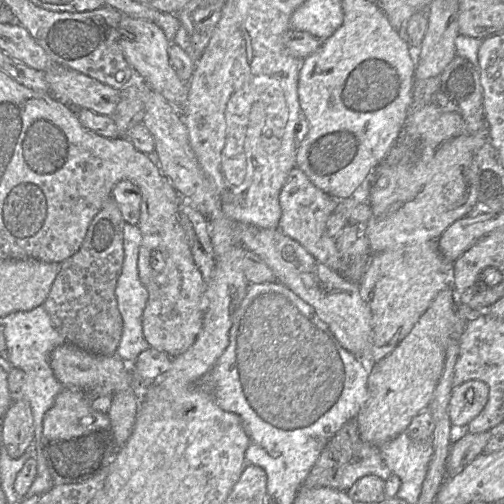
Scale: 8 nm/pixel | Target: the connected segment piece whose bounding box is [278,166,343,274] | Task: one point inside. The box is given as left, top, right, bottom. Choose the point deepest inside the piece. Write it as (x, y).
(305, 209)

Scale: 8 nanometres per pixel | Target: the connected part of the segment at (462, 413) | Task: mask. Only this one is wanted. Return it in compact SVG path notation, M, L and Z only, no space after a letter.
M470 380L453 387L448 406L452 426L461 431L484 409L489 387L480 380Z

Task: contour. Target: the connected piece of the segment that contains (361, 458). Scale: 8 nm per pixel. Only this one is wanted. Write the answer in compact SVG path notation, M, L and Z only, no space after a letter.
M351 418L327 441L301 486L331 487L347 492L359 478L369 474L385 481L392 472L383 460L379 446L363 439L356 418Z

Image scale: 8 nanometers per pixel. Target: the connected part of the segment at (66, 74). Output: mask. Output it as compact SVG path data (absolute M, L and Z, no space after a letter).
M54 66L44 75L50 94L68 106L111 116L120 102L120 90L64 66Z

